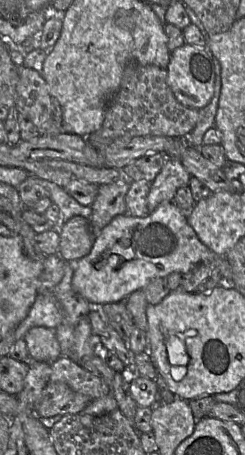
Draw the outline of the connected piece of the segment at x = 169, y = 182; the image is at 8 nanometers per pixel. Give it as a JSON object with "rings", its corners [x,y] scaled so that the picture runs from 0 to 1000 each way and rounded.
{"rings":[[[682,347],[657,376],[612,404],[600,433],[608,466],[661,446],[706,444],[718,420],[735,411],[767,409],[776,391],[780,385],[731,349]]]}

